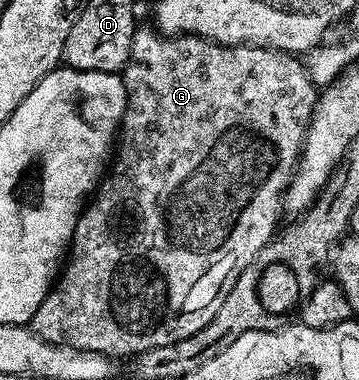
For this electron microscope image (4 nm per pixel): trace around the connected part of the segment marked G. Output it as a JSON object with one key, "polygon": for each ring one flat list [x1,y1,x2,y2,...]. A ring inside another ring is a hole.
{"polygon":[[152,27,137,28,130,47,130,59,122,70,128,102,122,128,118,133,118,148,115,150,114,160,85,204,72,236,66,264,32,317,32,332,37,333,42,340,49,341,51,345,65,345,71,349,100,353,103,357,113,359,128,359,147,349,178,343,202,331,202,327,206,327,206,323,210,323,210,319,218,315,218,307,222,307,238,275,246,271,258,251,262,251,262,247,272,240,278,229,276,220,282,214,284,193,296,171,296,162,300,160,300,150,304,147,304,136,308,134,308,125,312,122,312,113,316,110,318,100,318,85,317,89,315,85,317,82,309,66,305,62,304,66,300,61,303,60,299,56,263,45,220,45,216,41,207,41,204,37,165,35]]}

